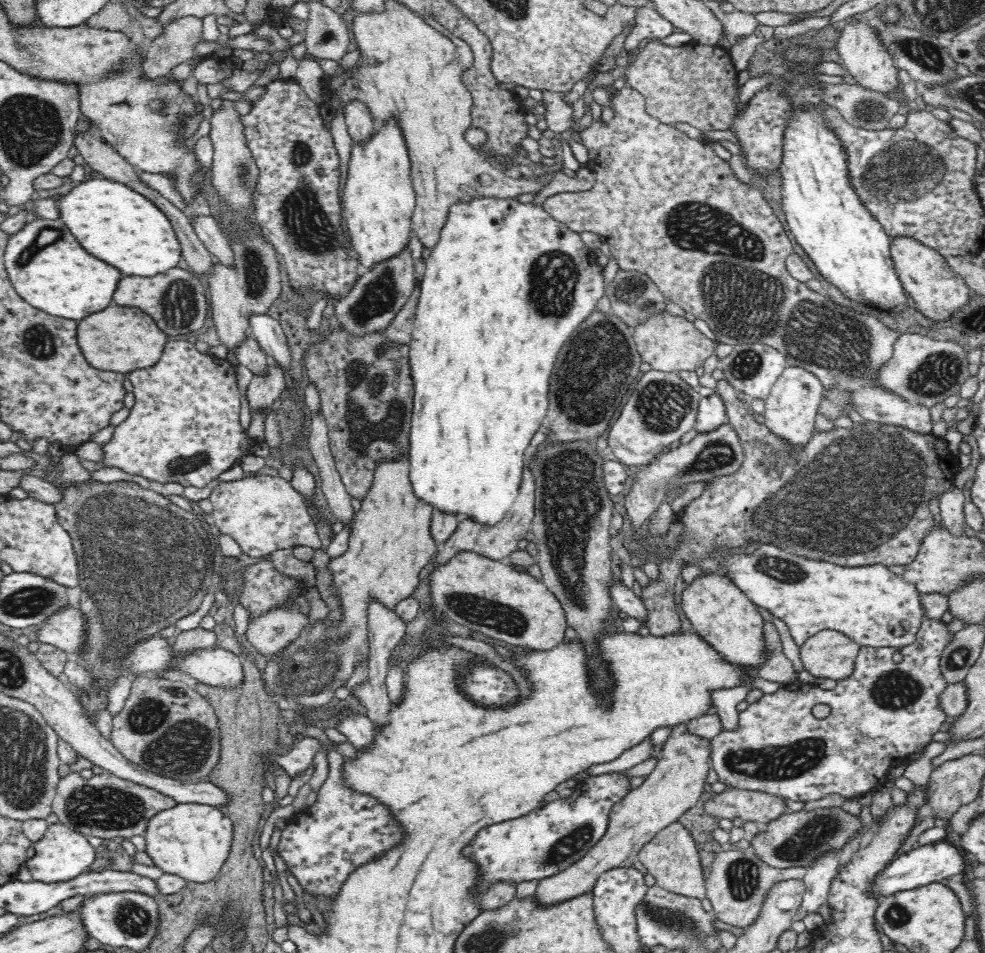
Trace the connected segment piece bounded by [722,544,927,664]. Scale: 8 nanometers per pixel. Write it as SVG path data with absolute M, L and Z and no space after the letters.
M760 545L750 556L730 556L722 562L728 570L726 574L740 590L754 600L758 606L780 616L786 623L794 642L799 649L808 638L822 630L834 630L845 634L861 646L874 648L895 648L892 659L896 664L902 662L901 650L915 641L918 630L927 619L927 611L920 599L916 583L910 583L898 575L890 565L884 563L864 567L841 567L838 564L789 554L775 545Z

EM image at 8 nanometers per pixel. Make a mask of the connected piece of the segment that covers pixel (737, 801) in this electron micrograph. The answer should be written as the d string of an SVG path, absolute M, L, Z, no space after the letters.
M731 788L718 793L705 804L706 814L730 818L739 816L744 821L768 824L784 812L784 801L778 796L760 791Z

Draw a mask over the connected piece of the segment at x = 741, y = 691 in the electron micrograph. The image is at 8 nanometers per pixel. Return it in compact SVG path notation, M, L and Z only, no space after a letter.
M748 683L738 686L738 688L712 692L712 696L710 696L712 706L717 710L723 730L738 732L739 713L736 711L736 704L742 702L753 688L754 685Z

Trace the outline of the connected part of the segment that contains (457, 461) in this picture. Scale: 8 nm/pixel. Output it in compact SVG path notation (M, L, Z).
M482 197L474 200L469 200L467 203L456 203L454 206L450 207L450 210L447 212L447 219L442 227L442 230L439 234L439 239L436 241L436 244L433 246L433 249L430 252L430 255L425 260L426 268L424 272L424 278L421 281L421 291L419 296L419 301L417 302L417 309L414 319L414 326L412 331L412 338L409 342L409 363L411 375L413 378L414 385L414 396L413 396L413 412L411 420L411 429L409 430L409 480L413 486L413 492L422 502L430 504L430 507L436 510L442 510L443 512L448 512L449 514L457 514L460 522L462 518L464 519L474 519L475 522L481 524L482 527L491 527L492 524L496 524L500 521L500 518L512 508L512 503L515 502L516 496L519 492L520 484L522 484L522 468L524 468L524 452L530 444L530 438L540 430L540 426L544 424L544 418L546 418L549 400L548 396L548 378L550 378L550 370L552 370L552 364L556 360L556 354L558 350L562 348L562 342L568 338L568 334L576 328L576 326L582 326L582 322L590 316L591 312L596 309L596 304L598 300L605 295L605 285L604 285L604 274L603 269L598 264L595 253L588 248L588 246L580 239L580 233L570 230L570 227L562 222L558 222L552 215L548 214L548 211L539 205L536 202L524 203L518 200L518 197L512 198L502 198L502 197Z

